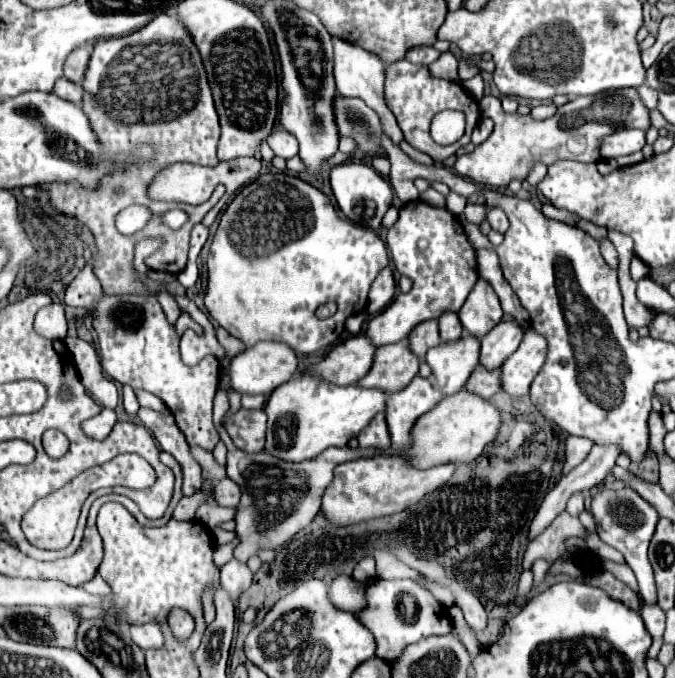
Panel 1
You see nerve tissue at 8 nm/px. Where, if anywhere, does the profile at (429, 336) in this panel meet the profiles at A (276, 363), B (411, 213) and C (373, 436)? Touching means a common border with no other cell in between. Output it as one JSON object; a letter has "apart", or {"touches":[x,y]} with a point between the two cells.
{"A":"apart","B":{"touches":[420,323]},"C":"apart"}

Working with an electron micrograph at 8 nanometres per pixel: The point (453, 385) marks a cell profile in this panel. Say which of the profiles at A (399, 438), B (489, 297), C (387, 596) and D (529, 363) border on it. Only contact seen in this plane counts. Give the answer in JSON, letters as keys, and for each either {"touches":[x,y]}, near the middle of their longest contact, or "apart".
{"A":{"touches":[437,388]},"B":{"touches":[472,335]},"C":"apart","D":"apart"}

